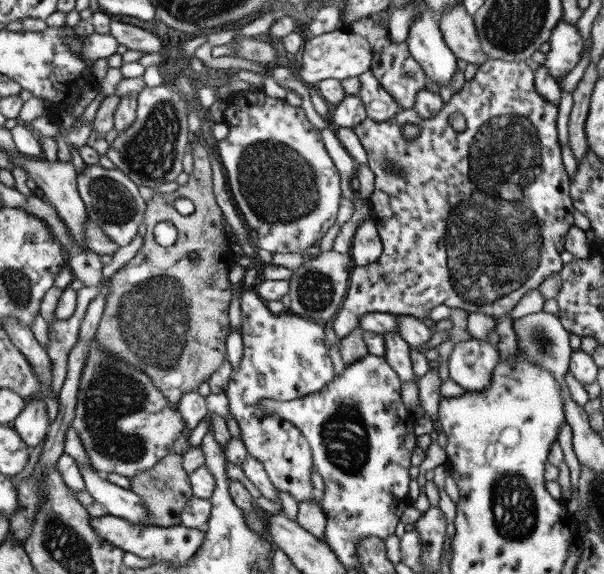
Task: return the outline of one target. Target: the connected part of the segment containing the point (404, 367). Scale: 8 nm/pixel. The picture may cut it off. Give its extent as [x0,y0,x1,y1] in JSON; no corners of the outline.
[381,332,416,383]

